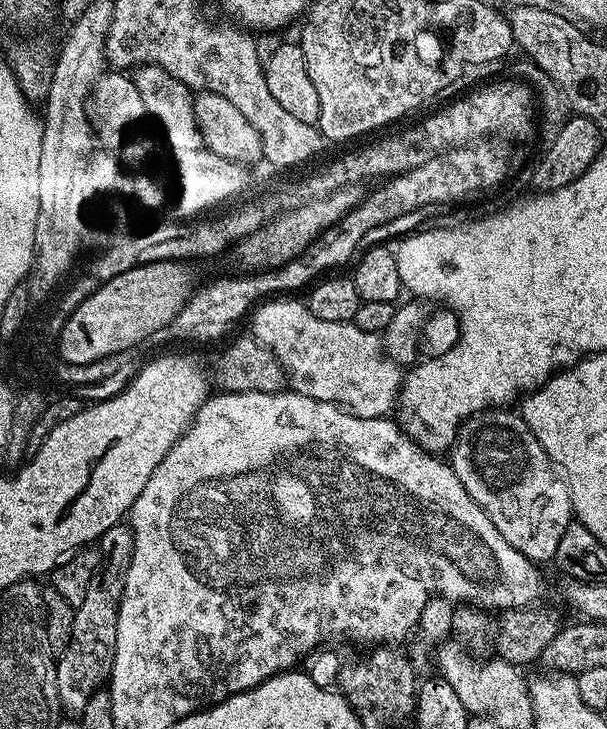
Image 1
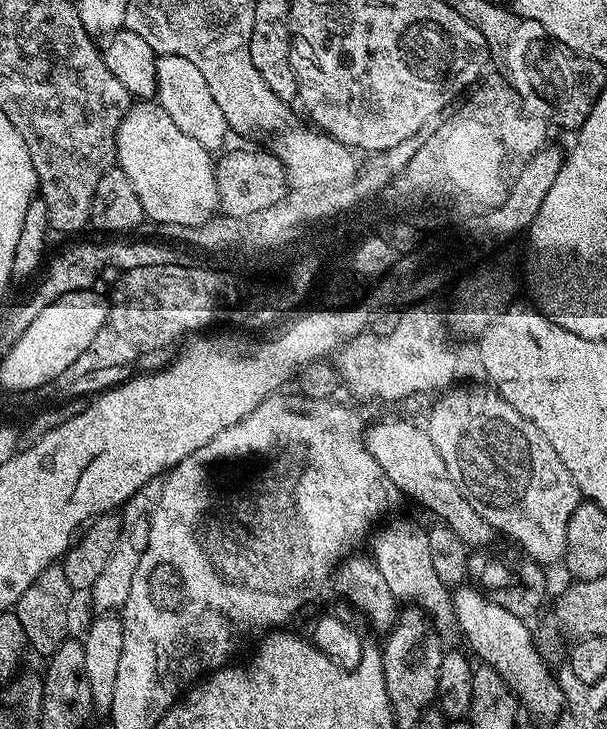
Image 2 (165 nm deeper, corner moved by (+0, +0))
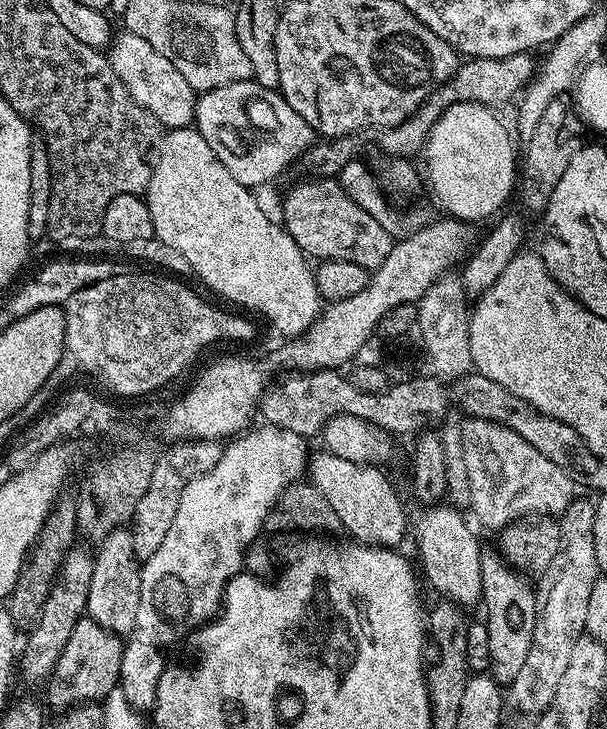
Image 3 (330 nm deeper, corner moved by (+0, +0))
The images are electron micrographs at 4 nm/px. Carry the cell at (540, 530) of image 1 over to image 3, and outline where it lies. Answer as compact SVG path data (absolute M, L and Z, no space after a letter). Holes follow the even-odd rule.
M468 418L462 445L470 480L470 512L486 527L499 530L525 518L556 518L572 505L572 479L562 474L550 458L538 454L530 442L518 438L514 430L498 422Z

